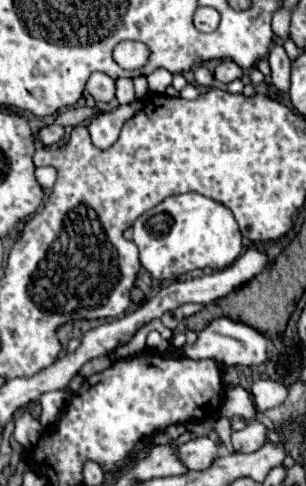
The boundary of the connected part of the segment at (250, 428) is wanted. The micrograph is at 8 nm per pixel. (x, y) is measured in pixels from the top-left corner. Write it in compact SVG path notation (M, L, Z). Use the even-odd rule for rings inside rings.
M248 421L242 431L232 433L232 445L240 453L254 453L266 441L266 427L260 421Z

